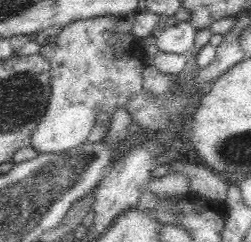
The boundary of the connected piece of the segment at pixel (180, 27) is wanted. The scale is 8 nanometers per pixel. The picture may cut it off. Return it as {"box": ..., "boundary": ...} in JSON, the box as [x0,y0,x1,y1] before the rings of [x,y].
{"box":[156,21,196,55],"boundary":[[[177,21],[173,26],[165,27],[160,35],[156,37],[157,46],[162,52],[185,55],[194,46],[196,31],[196,27],[190,21]]]}

